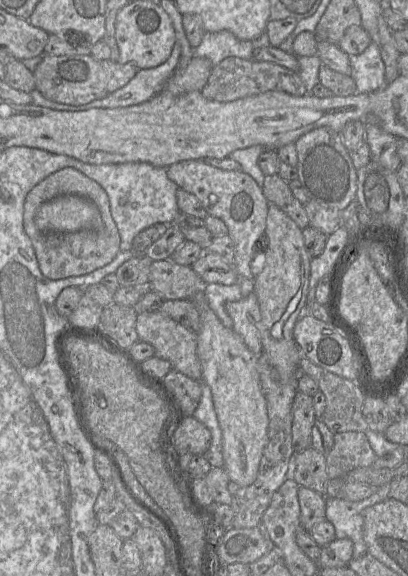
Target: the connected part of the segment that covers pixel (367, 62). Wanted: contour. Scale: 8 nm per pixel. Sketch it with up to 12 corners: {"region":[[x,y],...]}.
{"region":[[375,42],[349,55],[358,93],[384,89],[385,65]]}

